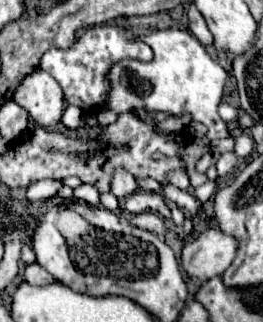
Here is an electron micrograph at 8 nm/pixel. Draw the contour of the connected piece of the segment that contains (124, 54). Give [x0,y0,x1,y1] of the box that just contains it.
[40,24,152,112]

